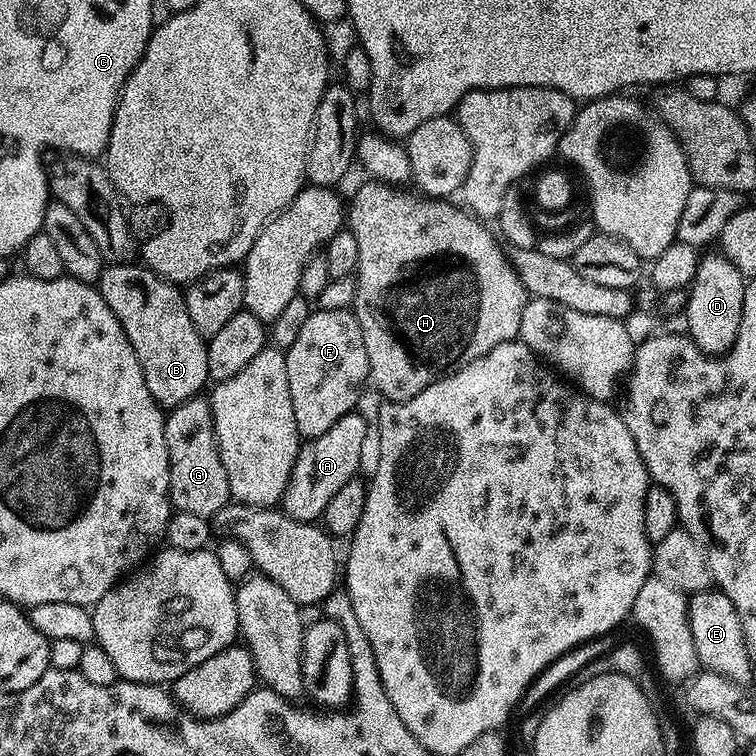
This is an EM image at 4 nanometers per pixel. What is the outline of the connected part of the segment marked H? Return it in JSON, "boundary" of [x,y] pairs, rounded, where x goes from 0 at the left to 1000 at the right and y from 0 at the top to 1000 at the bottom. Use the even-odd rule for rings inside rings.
{"boundary":[[[488,237],[466,259],[466,270],[458,275],[458,296],[474,320],[474,347],[471,348],[471,399],[468,411],[479,431],[479,452],[484,452],[484,474],[487,475],[487,496],[491,507],[509,524],[513,532],[533,532],[548,526],[548,521],[558,521],[563,511],[603,488],[627,479],[627,474],[638,474],[653,458],[667,455],[671,450],[687,446],[690,431],[690,410],[696,401],[696,388],[685,362],[677,354],[677,345],[671,332],[661,329],[663,319],[653,311],[644,295],[636,294],[612,274],[602,275],[598,267],[582,262],[562,262],[549,253],[534,254],[533,247],[521,243],[507,243],[503,238]]]}

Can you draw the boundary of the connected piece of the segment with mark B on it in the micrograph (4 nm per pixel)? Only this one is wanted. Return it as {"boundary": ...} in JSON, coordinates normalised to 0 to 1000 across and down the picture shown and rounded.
{"boundary":[[[180,347],[143,349],[132,361],[130,380],[135,394],[140,394],[140,405],[151,410],[151,421],[156,421],[172,458],[177,458],[183,484],[188,484],[188,500],[193,500],[193,516],[198,516],[204,532],[209,532],[218,542],[226,542],[250,529],[253,524],[266,522],[271,517],[270,508],[276,507],[272,484],[275,456],[271,446],[265,444],[262,437],[257,437],[257,426],[251,426],[243,386],[234,377],[216,370],[205,360],[200,360],[193,352],[187,352]]]}

